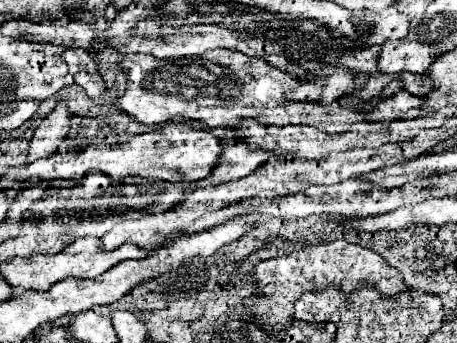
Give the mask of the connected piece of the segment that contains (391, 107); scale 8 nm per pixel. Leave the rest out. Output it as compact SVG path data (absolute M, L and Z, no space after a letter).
M397 92L395 96L383 100L375 112L369 112L367 116L367 122L379 122L379 124L389 124L397 118L403 118L407 110L411 108L421 108L423 106L423 98L419 96L411 96L407 92Z

